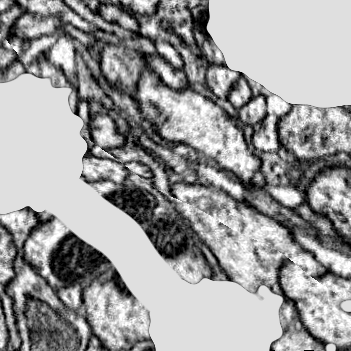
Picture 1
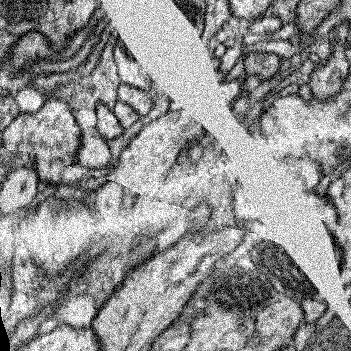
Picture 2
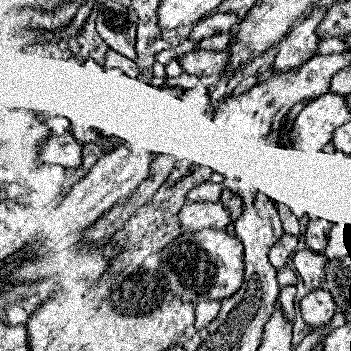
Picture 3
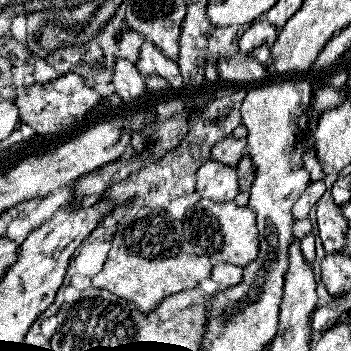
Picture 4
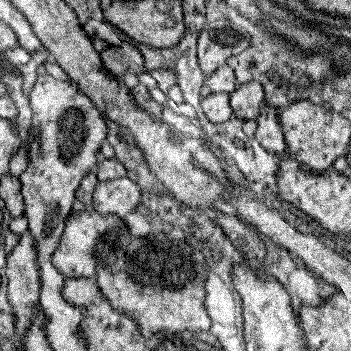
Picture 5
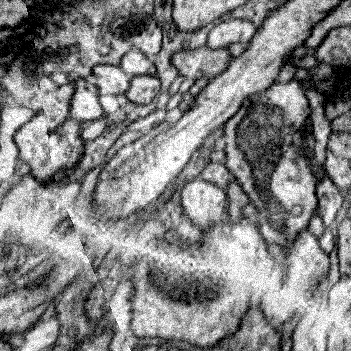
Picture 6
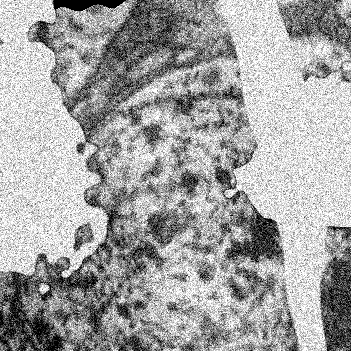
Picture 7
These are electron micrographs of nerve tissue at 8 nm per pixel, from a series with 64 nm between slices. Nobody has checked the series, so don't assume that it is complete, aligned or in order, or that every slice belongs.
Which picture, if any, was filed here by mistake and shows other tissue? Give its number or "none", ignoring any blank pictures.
7

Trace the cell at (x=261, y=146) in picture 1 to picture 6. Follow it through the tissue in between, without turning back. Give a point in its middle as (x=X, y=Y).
(x=86, y=108)

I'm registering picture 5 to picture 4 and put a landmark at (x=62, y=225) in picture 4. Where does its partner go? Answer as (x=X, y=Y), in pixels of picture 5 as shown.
(x=256, y=271)

